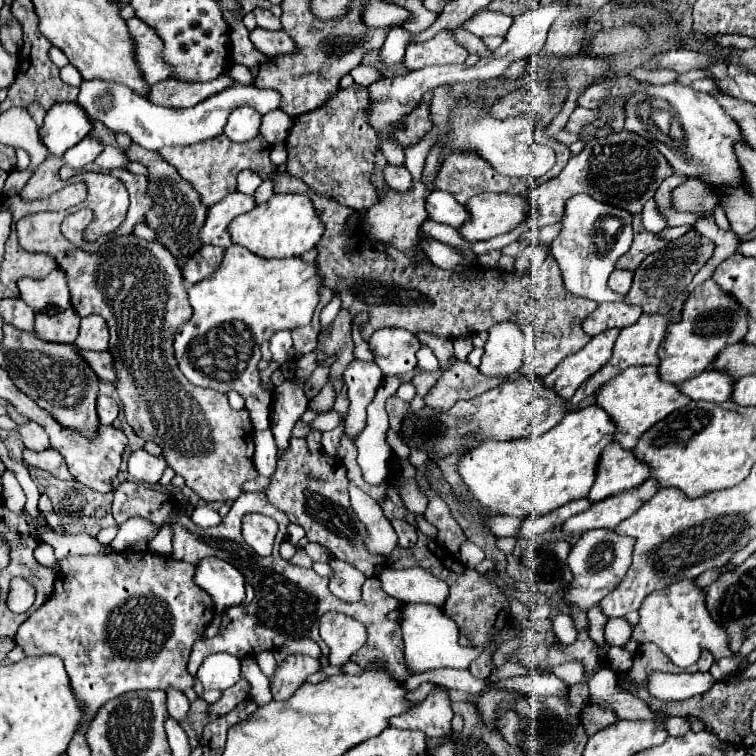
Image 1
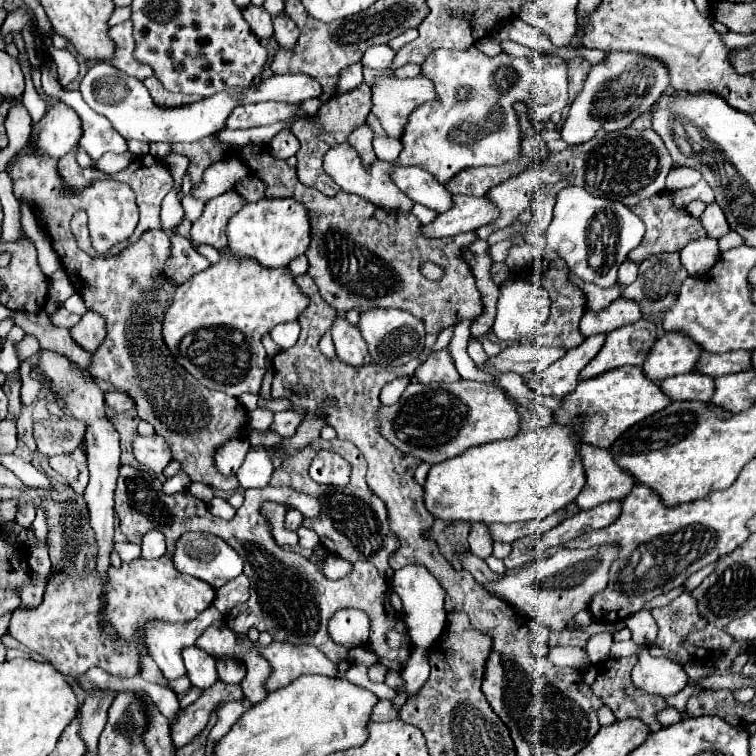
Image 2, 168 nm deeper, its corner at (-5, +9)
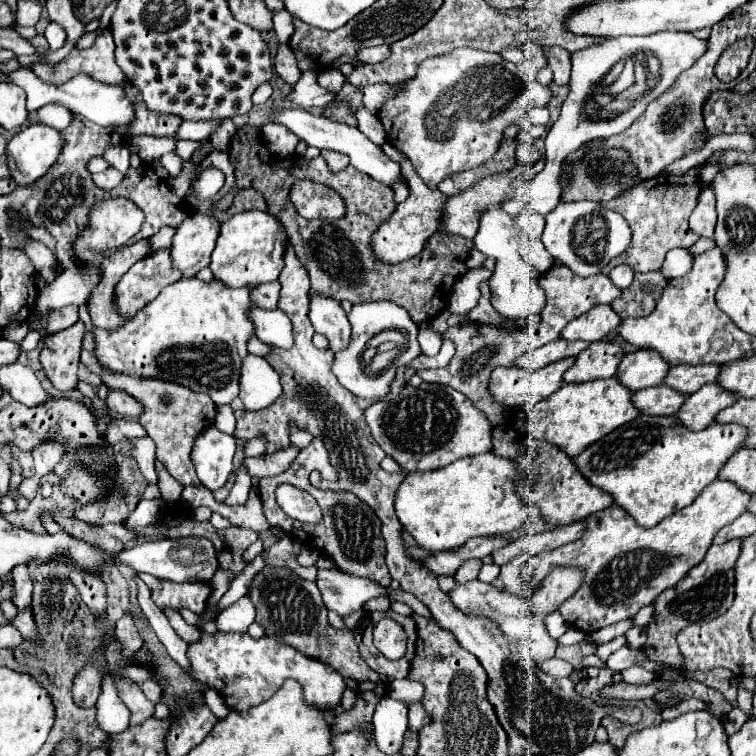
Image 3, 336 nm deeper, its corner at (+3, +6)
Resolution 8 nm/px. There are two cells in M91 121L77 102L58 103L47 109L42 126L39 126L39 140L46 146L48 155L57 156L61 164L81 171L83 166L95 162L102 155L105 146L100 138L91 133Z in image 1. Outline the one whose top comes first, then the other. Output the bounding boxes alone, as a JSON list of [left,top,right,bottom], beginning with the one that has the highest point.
[[39,102,91,160],[60,134,105,171]]

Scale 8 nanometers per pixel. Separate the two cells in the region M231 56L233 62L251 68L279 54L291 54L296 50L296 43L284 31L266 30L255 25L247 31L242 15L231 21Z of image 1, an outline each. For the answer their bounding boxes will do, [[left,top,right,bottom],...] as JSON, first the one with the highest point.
[[229,15,269,68],[249,25,296,57]]

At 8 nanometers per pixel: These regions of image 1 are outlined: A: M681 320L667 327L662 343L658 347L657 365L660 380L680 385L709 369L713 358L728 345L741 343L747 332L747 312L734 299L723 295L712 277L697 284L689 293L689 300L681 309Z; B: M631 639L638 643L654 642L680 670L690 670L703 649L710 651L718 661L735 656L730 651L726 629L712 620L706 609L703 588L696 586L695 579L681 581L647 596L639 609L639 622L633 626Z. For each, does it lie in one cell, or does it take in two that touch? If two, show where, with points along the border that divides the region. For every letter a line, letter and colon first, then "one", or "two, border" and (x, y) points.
A: one
B: one

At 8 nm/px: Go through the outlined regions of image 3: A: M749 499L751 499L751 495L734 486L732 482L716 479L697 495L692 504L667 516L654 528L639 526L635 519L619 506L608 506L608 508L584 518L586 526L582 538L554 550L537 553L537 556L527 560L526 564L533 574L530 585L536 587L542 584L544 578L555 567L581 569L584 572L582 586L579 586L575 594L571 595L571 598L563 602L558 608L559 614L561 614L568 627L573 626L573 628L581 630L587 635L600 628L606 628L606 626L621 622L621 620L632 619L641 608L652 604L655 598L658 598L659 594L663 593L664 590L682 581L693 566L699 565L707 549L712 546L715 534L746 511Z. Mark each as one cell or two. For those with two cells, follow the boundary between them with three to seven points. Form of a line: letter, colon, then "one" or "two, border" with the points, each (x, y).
A: one

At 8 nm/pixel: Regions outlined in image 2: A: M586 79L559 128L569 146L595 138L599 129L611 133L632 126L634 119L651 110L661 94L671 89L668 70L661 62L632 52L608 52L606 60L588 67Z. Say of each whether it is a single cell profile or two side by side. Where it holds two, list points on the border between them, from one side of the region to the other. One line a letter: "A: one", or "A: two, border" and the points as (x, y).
A: one

